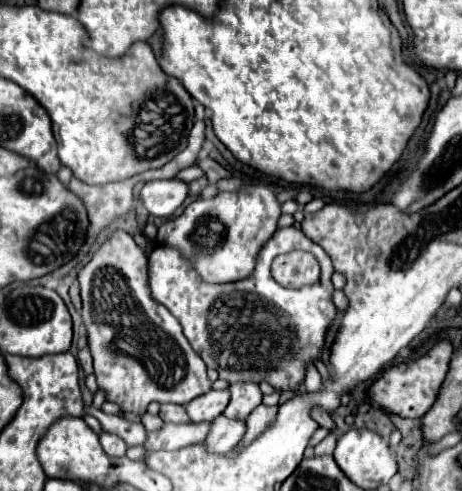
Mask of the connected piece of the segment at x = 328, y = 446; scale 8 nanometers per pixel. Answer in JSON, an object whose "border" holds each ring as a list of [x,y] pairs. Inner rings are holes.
{"border":[[[329,433],[317,447],[315,447],[315,455],[325,455],[325,453],[333,453],[335,451],[335,443],[337,443],[337,437],[333,433]]]}

